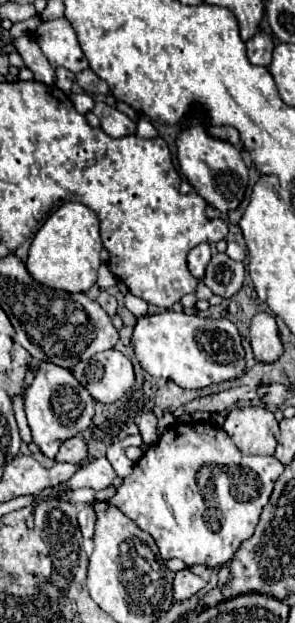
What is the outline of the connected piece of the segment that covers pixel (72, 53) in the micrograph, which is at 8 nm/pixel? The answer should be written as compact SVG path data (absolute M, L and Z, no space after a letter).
M51 20L51 22L41 22L33 34L35 42L41 46L45 58L53 68L67 68L71 72L81 72L89 68L87 58L81 52L77 34L73 26L65 20Z

